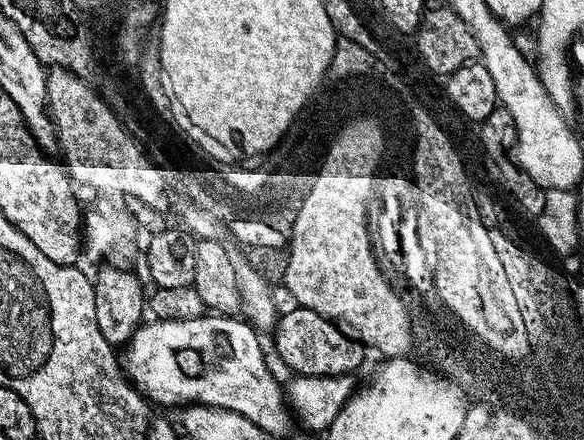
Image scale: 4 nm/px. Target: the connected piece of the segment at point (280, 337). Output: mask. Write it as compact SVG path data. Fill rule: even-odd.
M291 307L287 314L280 316L273 326L275 349L279 357L301 377L341 377L354 374L355 368L363 361L365 347L343 332L335 322L309 311Z

